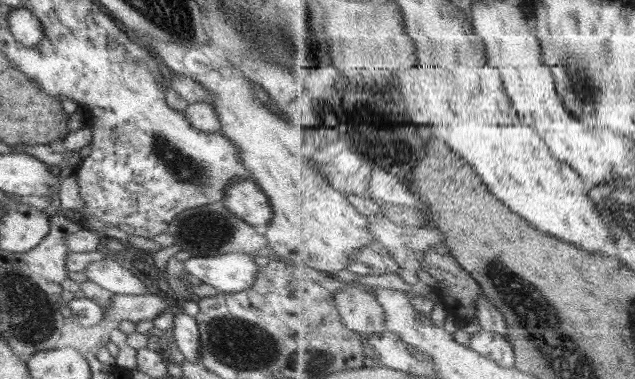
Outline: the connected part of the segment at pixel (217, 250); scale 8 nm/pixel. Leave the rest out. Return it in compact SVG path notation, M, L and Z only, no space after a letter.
M222 201L203 204L181 210L166 223L166 234L170 234L179 250L191 257L206 257L211 255L240 252L252 257L266 257L267 240L262 234L256 233L249 224L232 214Z

